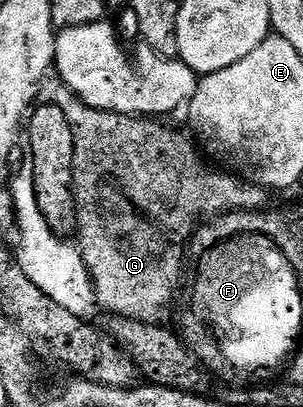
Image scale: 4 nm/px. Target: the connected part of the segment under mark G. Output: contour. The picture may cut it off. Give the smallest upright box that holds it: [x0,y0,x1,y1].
[46,85,268,320]

